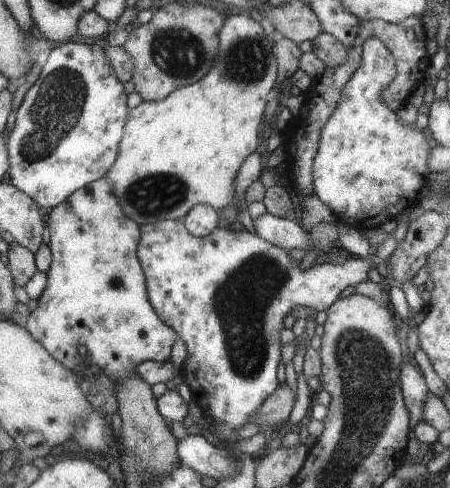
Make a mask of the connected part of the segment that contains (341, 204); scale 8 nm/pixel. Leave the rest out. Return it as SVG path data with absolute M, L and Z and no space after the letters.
M371 36L362 45L362 61L357 71L342 89L342 97L329 119L322 125L318 139L318 152L313 159L312 185L315 197L327 205L341 224L352 228L375 228L377 223L395 218L411 208L420 198L428 173L429 145L425 135L414 123L404 124L397 114L382 100L382 91L396 74L393 54L383 42Z

